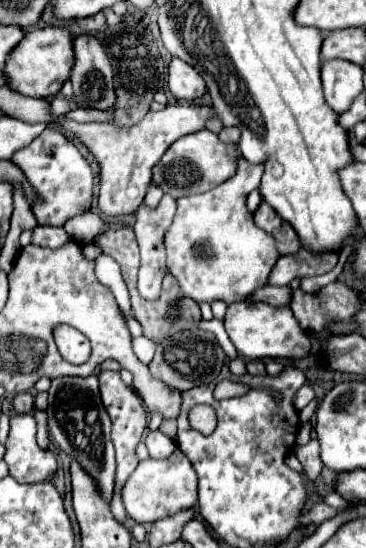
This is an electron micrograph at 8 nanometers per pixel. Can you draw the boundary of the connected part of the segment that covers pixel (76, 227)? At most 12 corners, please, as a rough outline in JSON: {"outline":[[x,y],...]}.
{"outline":[[93,211],[65,221],[73,241],[87,245],[103,231],[103,219]]}

